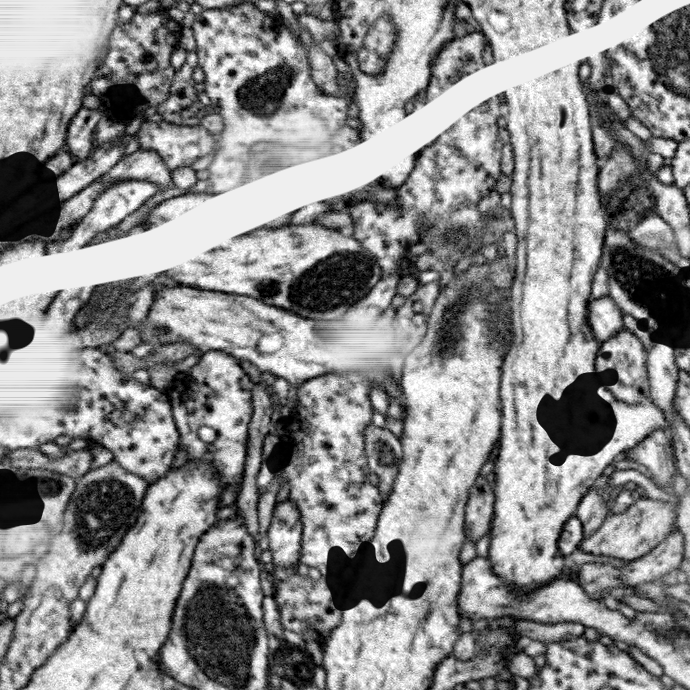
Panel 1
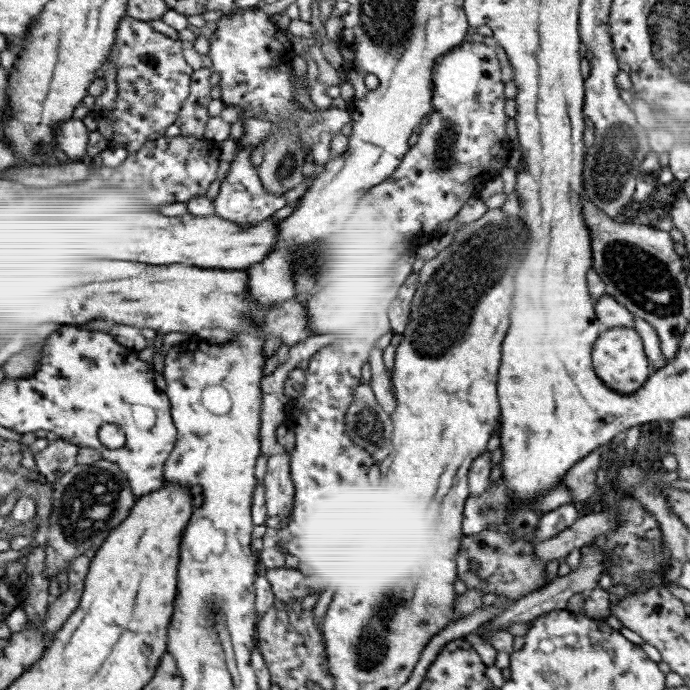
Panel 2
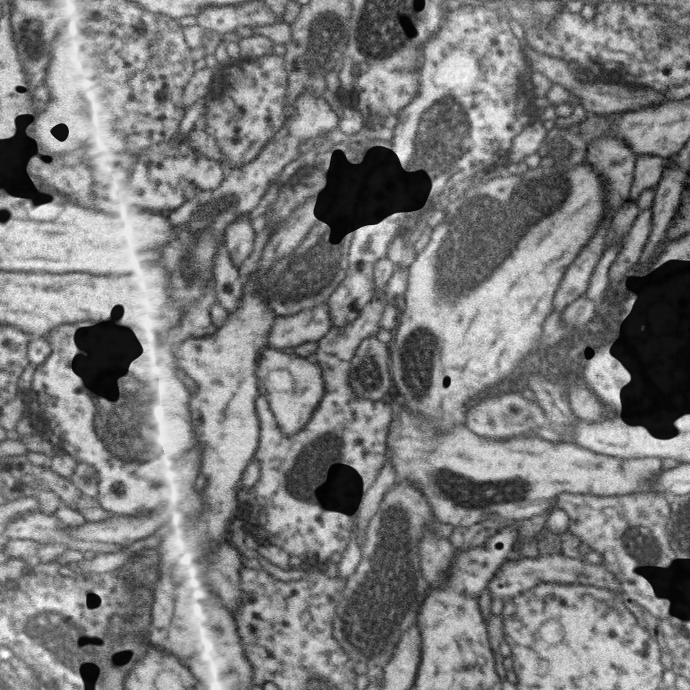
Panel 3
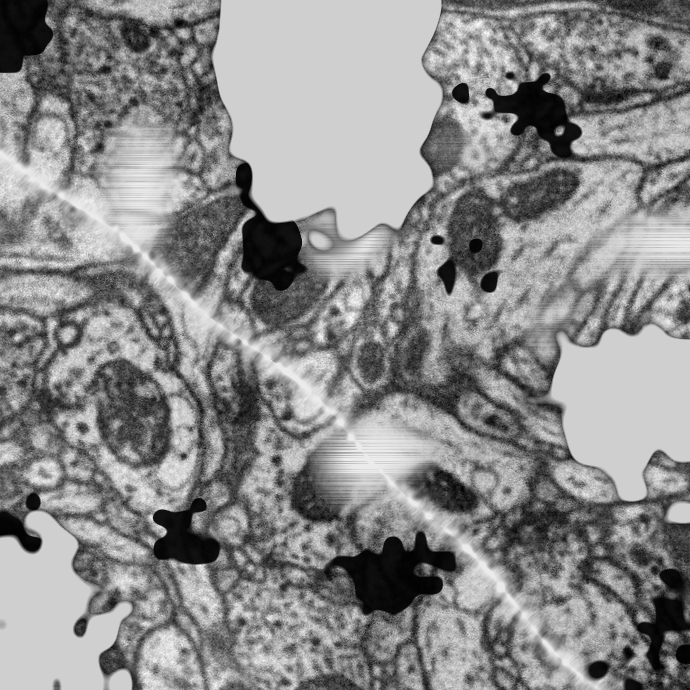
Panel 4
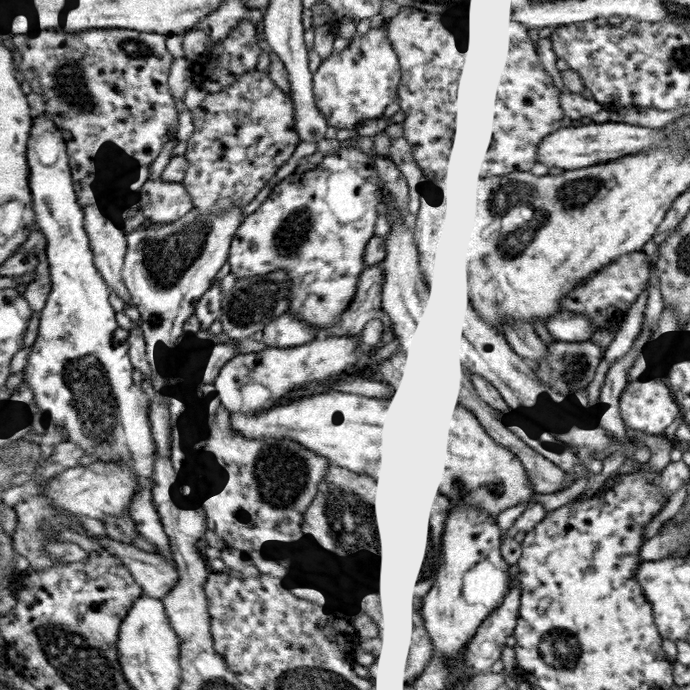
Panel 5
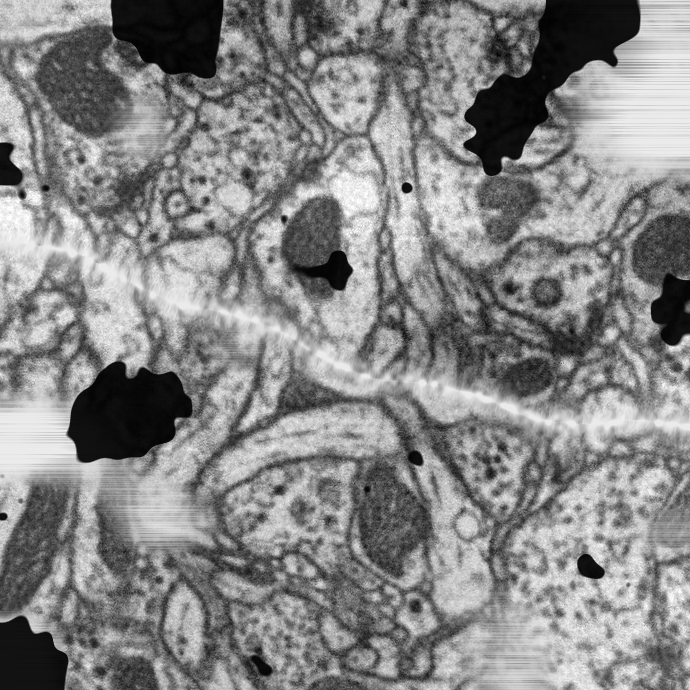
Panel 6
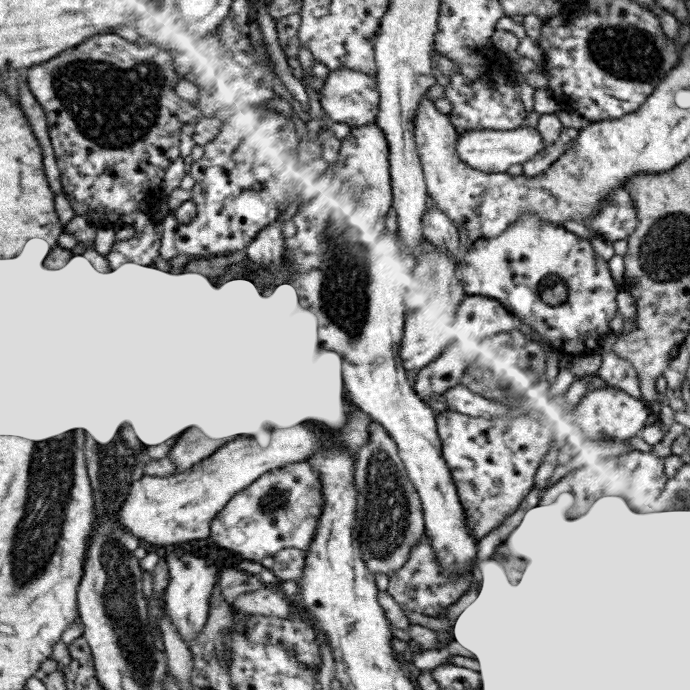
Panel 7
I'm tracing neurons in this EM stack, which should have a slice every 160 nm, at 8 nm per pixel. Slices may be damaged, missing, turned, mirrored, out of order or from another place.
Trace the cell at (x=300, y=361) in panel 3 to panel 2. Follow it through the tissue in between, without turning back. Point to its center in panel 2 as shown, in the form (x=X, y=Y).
(x=280, y=487)

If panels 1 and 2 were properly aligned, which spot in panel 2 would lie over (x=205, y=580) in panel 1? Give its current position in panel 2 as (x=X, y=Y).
(x=201, y=570)

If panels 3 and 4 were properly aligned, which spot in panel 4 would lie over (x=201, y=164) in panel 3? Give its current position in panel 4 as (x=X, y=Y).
(x=198, y=169)

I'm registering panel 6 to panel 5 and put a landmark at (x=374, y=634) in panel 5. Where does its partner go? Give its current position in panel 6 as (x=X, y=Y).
(x=396, y=637)

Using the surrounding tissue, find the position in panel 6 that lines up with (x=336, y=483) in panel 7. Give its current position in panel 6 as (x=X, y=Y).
(x=340, y=479)

